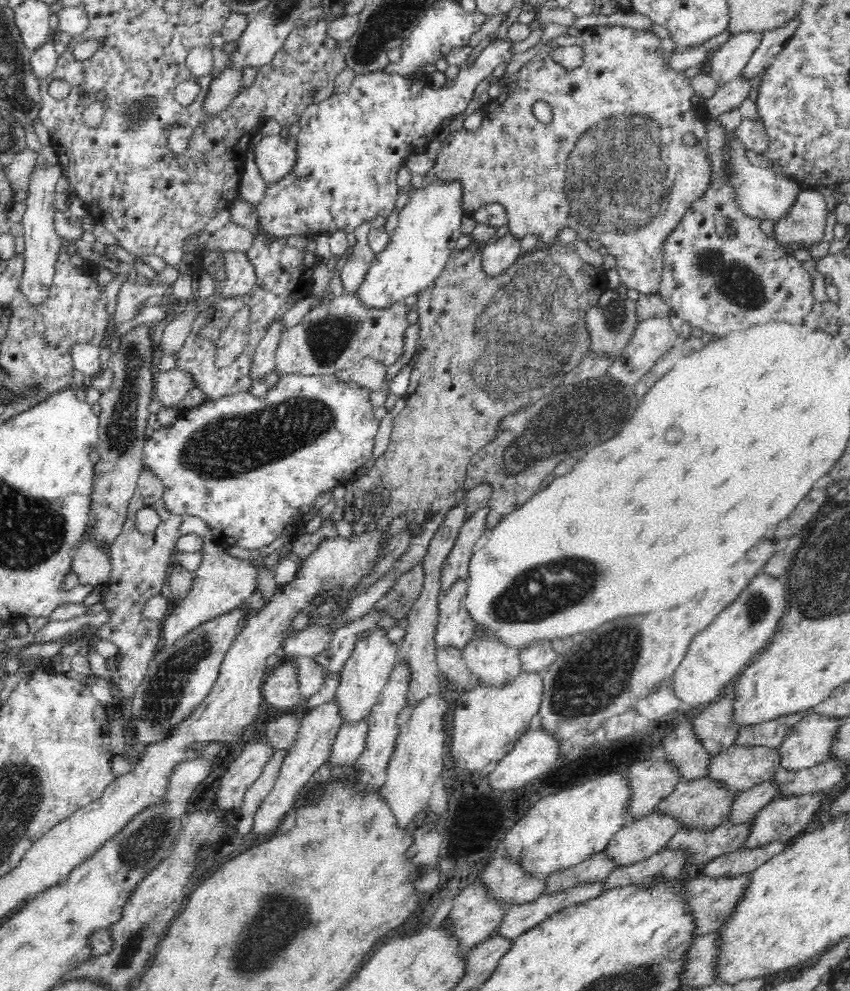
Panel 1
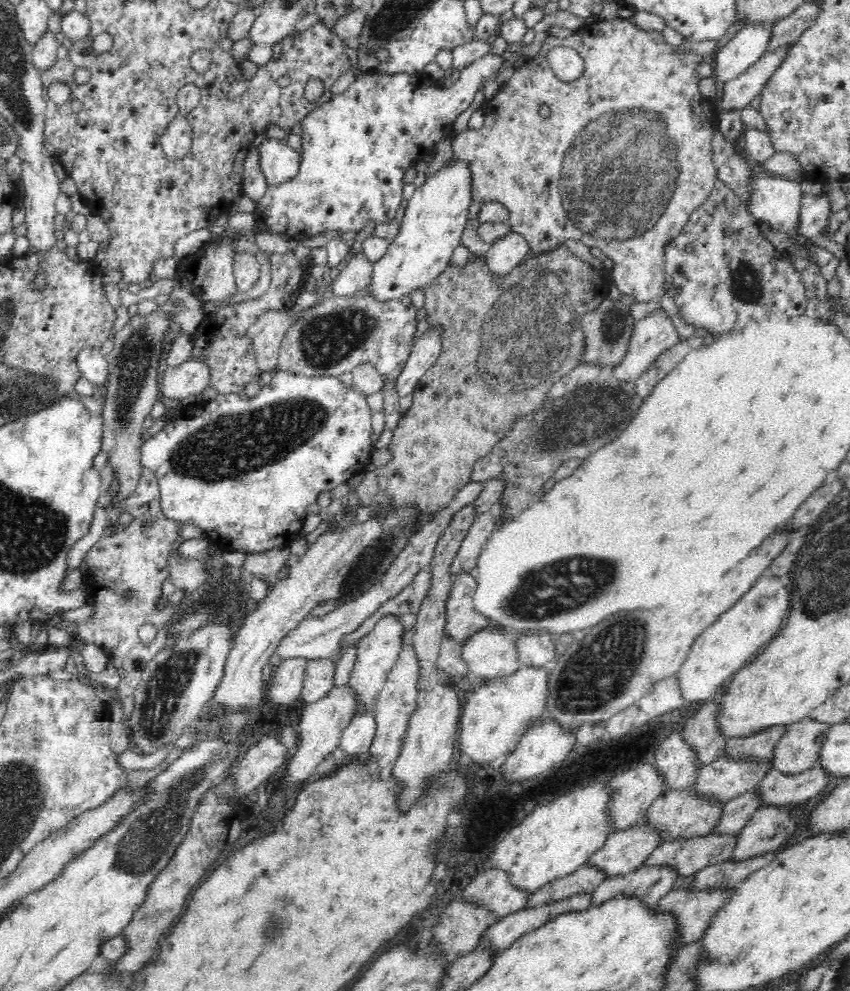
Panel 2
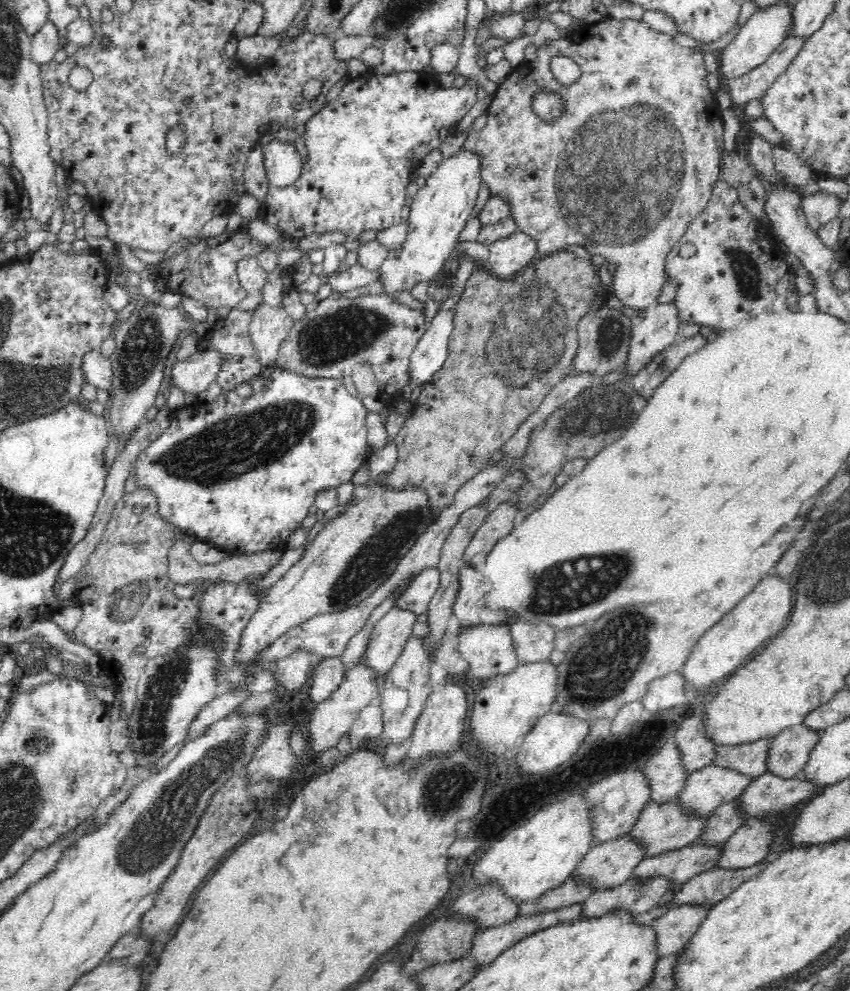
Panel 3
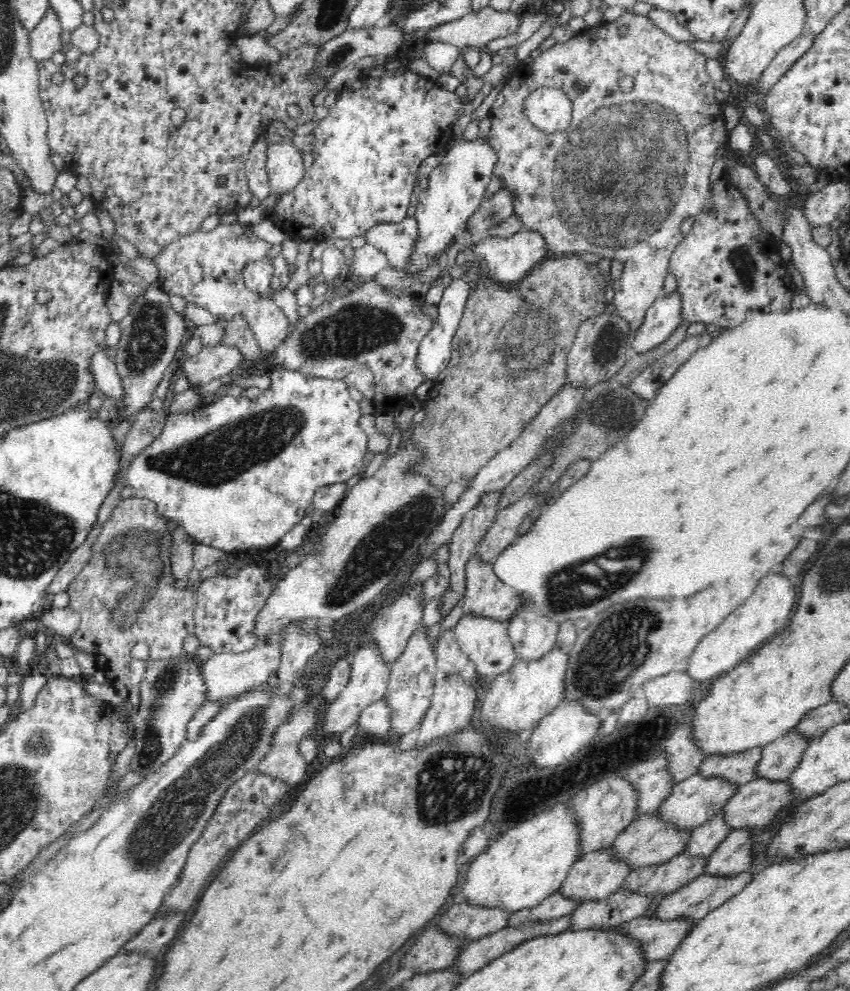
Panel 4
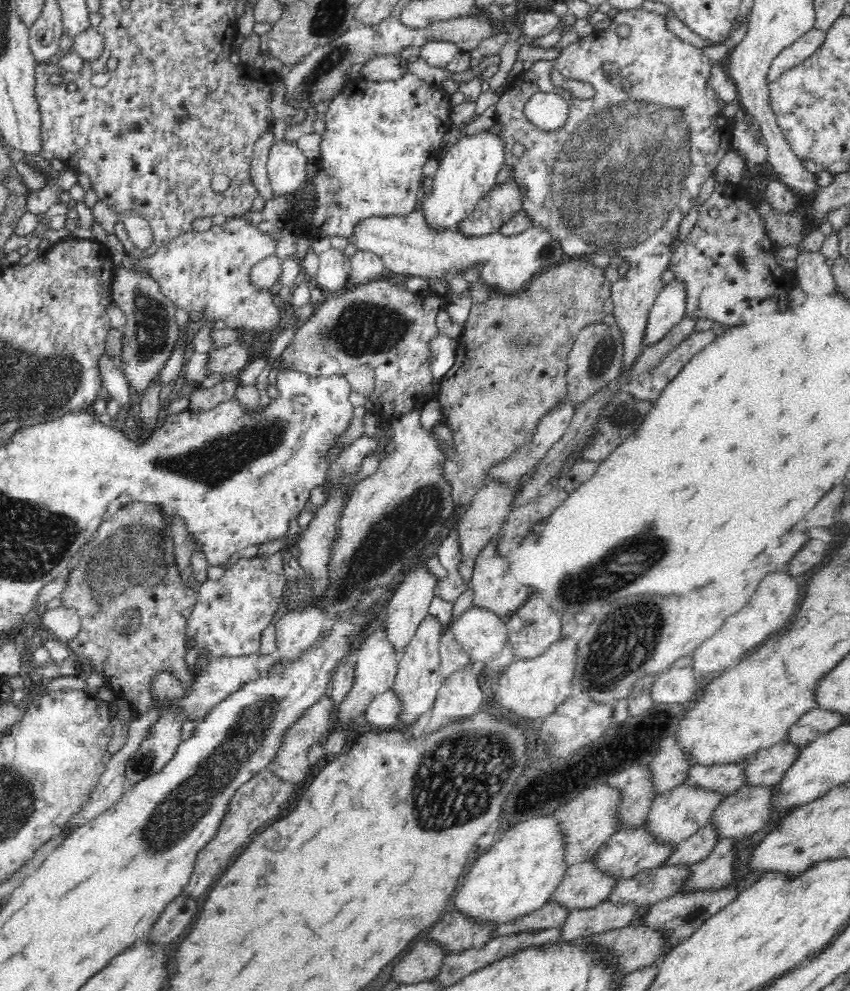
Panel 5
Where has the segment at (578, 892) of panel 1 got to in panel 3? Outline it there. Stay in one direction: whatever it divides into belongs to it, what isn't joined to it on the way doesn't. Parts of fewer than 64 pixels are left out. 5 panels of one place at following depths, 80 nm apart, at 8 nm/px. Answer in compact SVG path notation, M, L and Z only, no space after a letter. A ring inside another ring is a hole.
M578 902L570 906L562 906L558 910L530 914L530 916L518 915L518 918L512 922L479 931L472 942L468 956L476 958L484 967L485 964L494 962L502 952L522 938L532 936L544 928L556 926L560 922L572 922L581 916L583 904L583 902Z

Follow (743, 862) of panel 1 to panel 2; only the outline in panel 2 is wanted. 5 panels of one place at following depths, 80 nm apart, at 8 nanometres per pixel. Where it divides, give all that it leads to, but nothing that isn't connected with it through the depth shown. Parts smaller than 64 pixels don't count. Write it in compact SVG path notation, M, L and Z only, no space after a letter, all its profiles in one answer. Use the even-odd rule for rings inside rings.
M770 849L762 854L746 857L745 859L730 858L717 862L696 872L691 884L698 889L736 887L741 881L745 881L749 874L772 862L776 855L776 849Z

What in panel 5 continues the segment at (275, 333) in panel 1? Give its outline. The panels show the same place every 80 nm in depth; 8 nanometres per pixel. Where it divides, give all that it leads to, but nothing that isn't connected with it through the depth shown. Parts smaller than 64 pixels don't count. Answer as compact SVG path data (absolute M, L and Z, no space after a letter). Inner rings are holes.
M229 217L221 226L212 226L208 231L190 231L167 242L156 254L144 258L134 255L134 266L148 272L160 285L160 289L186 312L202 312L204 321L223 319L228 328L242 327L256 334L273 335L284 323L286 311L276 305L270 291L258 291L249 283L249 270L264 258L275 254L276 241L264 233L248 218Z

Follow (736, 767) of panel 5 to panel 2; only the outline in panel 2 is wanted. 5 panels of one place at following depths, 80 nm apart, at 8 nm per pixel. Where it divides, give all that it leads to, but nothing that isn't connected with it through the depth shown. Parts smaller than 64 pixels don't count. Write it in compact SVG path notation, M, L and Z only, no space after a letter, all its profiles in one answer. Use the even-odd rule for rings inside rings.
M788 723L773 724L754 734L730 737L726 742L726 753L734 757L752 757L758 761L772 758L778 740L786 734Z

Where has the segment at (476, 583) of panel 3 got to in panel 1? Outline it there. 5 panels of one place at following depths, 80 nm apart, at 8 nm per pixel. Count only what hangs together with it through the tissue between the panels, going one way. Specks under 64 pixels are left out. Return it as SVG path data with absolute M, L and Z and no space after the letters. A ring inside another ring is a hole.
M458 580L438 602L438 618L433 634L436 649L461 650L470 640L476 638L476 626L467 615L463 604L465 592L465 580Z

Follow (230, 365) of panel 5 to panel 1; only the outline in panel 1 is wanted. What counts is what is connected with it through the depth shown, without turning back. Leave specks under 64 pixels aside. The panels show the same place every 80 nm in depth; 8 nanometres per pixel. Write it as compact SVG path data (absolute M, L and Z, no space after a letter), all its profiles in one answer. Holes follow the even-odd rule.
M176 368L161 371L153 379L154 406L158 409L177 408L180 401L186 398L190 388L194 386L195 382Z

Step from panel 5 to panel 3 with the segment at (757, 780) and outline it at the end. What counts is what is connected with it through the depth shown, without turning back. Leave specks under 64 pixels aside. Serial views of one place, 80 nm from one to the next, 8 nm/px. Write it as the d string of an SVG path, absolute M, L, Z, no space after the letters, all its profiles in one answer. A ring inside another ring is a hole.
M806 723L782 729L770 744L767 770L784 778L802 775L821 734L822 730Z

